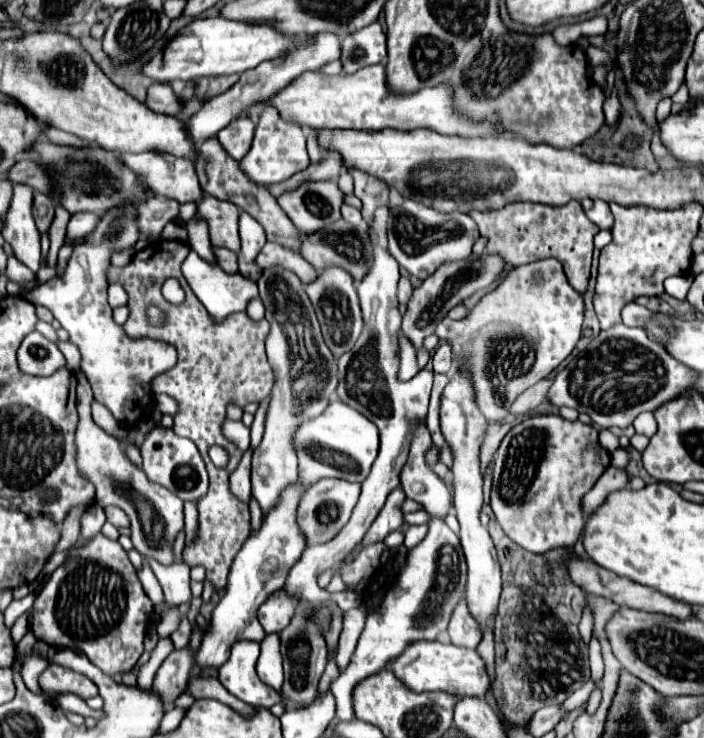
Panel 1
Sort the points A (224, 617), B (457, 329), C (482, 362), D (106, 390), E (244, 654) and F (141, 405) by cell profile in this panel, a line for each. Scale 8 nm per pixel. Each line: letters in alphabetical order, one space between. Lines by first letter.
A
B C
D F
E

